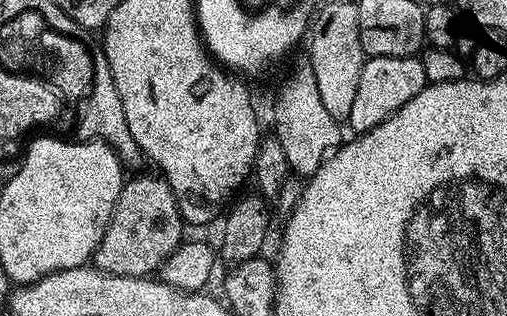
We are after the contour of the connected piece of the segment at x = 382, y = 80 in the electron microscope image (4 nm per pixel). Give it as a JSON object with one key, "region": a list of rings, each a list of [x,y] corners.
{"region":[[[419,55],[367,57],[358,78],[358,90],[354,94],[354,103],[346,121],[347,127],[352,127],[356,134],[370,131],[393,116],[402,106],[406,106],[406,102],[413,100],[427,84],[426,70],[422,70]]]}

